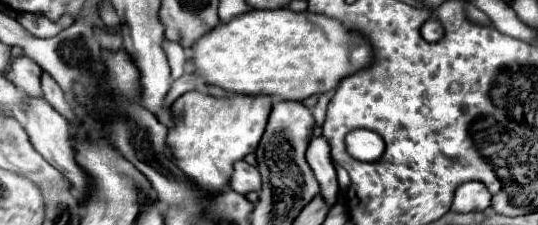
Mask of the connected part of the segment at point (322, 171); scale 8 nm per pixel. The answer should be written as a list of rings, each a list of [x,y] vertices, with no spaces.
[[[317,136],[311,140],[309,148],[307,148],[307,162],[311,166],[311,170],[315,172],[315,178],[321,184],[321,196],[325,198],[325,202],[329,206],[335,204],[337,200],[337,174],[335,174],[335,164],[331,160],[331,150],[329,150],[329,142],[323,136]]]

